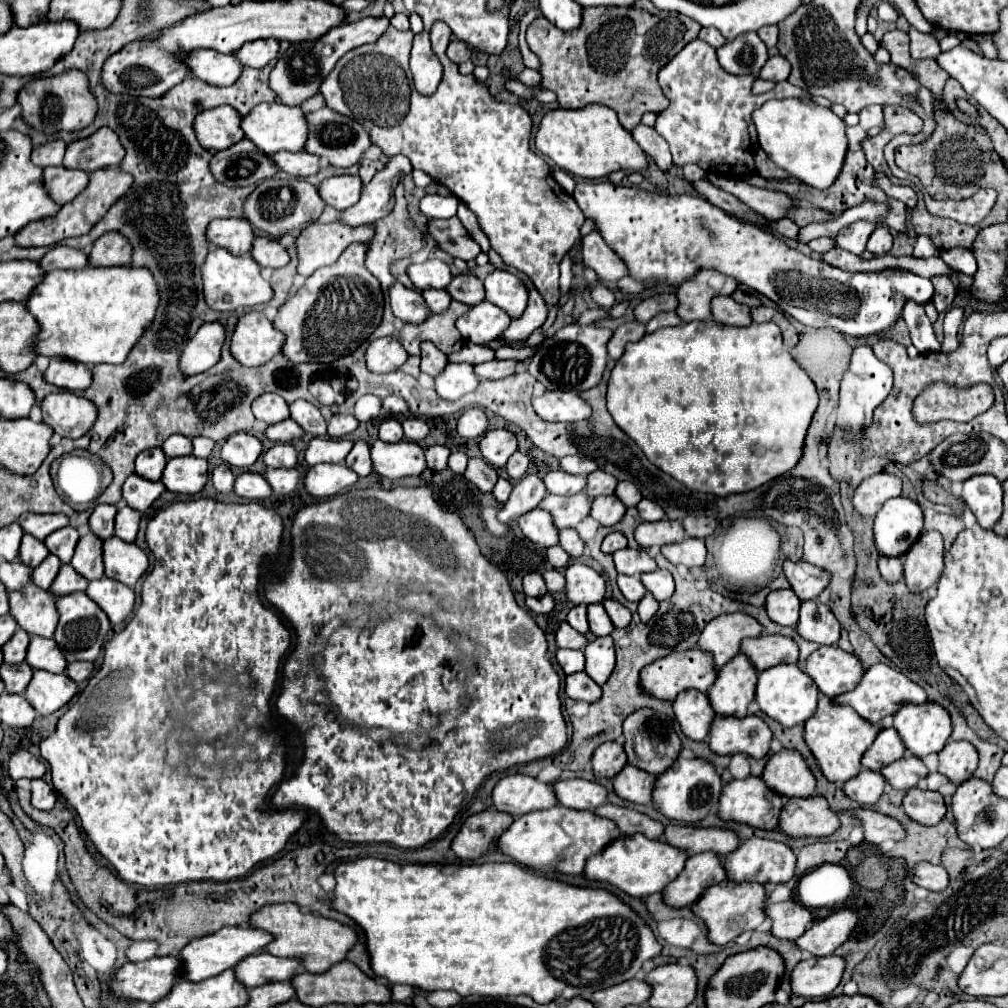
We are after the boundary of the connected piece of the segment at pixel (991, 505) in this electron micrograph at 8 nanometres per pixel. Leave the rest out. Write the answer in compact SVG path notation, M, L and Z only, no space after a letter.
M977 475L963 483L963 501L983 529L993 529L1003 513L1003 489L993 475Z

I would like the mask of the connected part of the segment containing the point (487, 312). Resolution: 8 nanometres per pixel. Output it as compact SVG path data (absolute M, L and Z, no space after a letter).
M489 301L473 305L465 315L455 321L455 327L463 339L471 343L489 343L495 341L507 327L511 319L505 311L495 307Z

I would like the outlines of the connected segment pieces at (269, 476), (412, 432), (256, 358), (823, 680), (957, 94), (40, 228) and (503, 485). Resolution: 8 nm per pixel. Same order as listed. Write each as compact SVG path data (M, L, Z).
M267 469L263 475L275 495L287 495L299 483L299 473L295 469Z
M407 417L403 419L403 431L405 431L405 439L409 441L421 441L427 437L429 433L429 427L423 419L417 419L417 417Z
M261 311L245 313L231 335L231 355L245 367L259 367L281 353L285 337Z
M837 645L815 649L805 661L805 673L817 683L819 693L827 697L851 691L865 673L861 661Z
M949 79L947 85L945 85L945 103L947 103L947 107L951 109L951 113L953 113L957 119L967 121L969 117L963 115L963 111L959 111L959 107L957 107L957 99L967 99L967 93L963 91L963 87L961 87L955 79Z
M107 167L107 169L101 169L101 171L93 171L89 175L89 185L81 191L81 195L77 195L73 201L65 203L57 211L57 215L29 223L25 229L21 229L15 235L15 243L19 247L49 247L49 245L57 245L59 241L63 241L67 237L79 237L79 235L89 233L89 229L107 213L111 203L115 203L115 199L119 199L121 195L127 193L127 189L131 187L131 181L133 181L131 175L123 173L117 167Z
M499 479L495 489L493 489L493 497L499 501L499 503L505 503L509 499L509 493L511 493L511 483L507 479Z

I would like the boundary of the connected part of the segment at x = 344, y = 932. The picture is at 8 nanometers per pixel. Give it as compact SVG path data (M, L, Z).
M295 903L261 907L261 911L255 911L249 917L249 925L253 929L263 929L273 935L273 943L263 947L265 953L271 953L275 957L295 957L309 973L325 973L331 965L343 961L347 951L357 941L357 935L351 927L345 927L339 921L325 919L315 913L301 913Z

